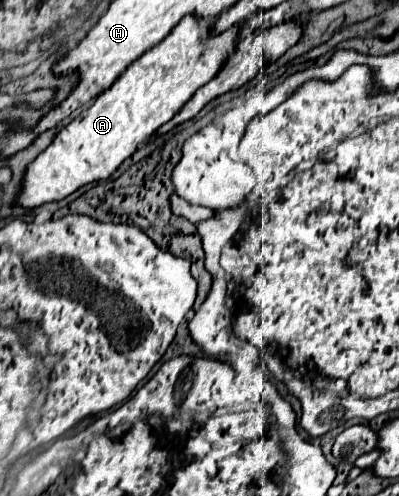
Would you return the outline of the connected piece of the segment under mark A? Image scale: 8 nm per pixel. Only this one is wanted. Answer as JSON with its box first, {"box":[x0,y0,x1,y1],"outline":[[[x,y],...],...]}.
{"box":[16,16,244,208],"outline":[[[184,16],[160,44],[138,58],[138,62],[132,62],[102,96],[82,108],[76,118],[56,134],[54,142],[28,166],[24,190],[16,202],[34,208],[44,202],[62,200],[84,184],[110,178],[142,142],[174,118],[200,86],[214,78],[216,70],[220,70],[234,52],[242,26],[244,22],[210,36],[212,26],[204,26],[202,18]]]}

